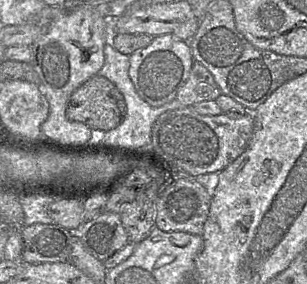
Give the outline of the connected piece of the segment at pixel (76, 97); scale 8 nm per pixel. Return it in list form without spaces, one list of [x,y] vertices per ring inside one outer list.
[[[98,74],[71,94],[66,108],[70,121],[81,122],[91,130],[112,130],[125,115],[124,96],[110,80]]]

